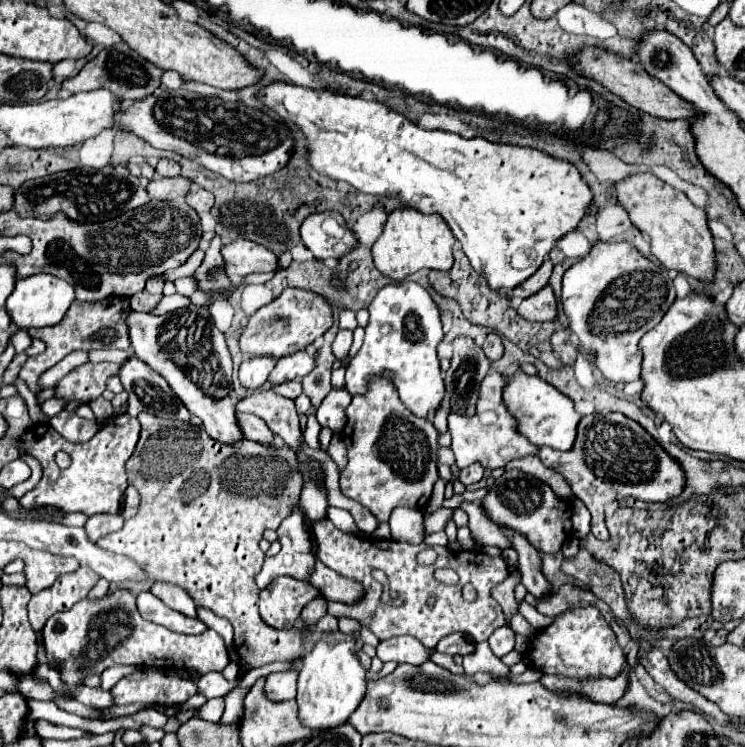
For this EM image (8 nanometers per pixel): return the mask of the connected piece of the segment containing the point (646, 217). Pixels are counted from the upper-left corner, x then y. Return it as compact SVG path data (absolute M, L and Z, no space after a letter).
M637 173L617 183L619 203L629 213L631 223L651 235L651 253L667 271L677 271L705 283L713 283L717 273L713 235L707 227L707 213L695 207L681 191L663 183L653 173Z

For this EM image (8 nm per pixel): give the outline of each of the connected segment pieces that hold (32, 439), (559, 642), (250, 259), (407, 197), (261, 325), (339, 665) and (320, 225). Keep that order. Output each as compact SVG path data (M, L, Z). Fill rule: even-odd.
M127 413L109 417L109 423L101 427L101 431L87 443L71 443L63 439L55 429L49 425L31 427L19 439L19 449L31 453L39 459L43 467L43 477L33 487L33 491L25 493L19 503L23 507L41 507L41 505L55 505L65 513L83 511L87 515L95 513L119 513L121 499L127 489L125 477L125 461L131 457L139 439L139 421ZM67 451L73 459L69 469L59 469L55 465L55 453Z
M573 607L553 617L553 623L547 629L541 629L531 637L523 657L531 669L543 675L563 675L579 681L617 677L625 663L625 653L617 645L613 629L597 607Z
M239 239L231 245L223 247L223 259L229 277L243 277L247 273L269 273L281 271L279 257L271 253L263 245L255 245L253 241Z
M273 81L269 83L267 87L263 87L259 93L257 93L257 101L261 105L265 105L269 111L277 113L283 121L289 121L293 123L305 137L307 141L307 161L309 165L319 173L319 175L325 175L333 181L347 181L351 183L359 193L367 193L367 195L375 195L375 197L397 197L403 205L407 207L413 207L413 209L419 209L421 213L439 213L447 225L451 227L453 235L457 237L457 241L461 243L463 247L463 253L469 257L473 269L487 281L487 285L499 293L499 295L511 295L511 291L523 283L525 279L529 279L543 263L543 259L547 257L547 253L551 251L553 243L563 237L565 233L573 231L587 205L591 203L591 191L587 187L587 183L581 179L579 171L575 165L571 165L569 161L561 161L561 159L555 159L555 157L549 157L545 153L541 153L539 149L533 149L533 147L519 147L519 145L505 145L505 143L491 143L483 137L477 137L477 139L465 139L457 133L451 133L451 131L439 131L439 129L421 129L415 121L407 119L405 115L385 107L383 103L379 101L365 101L363 97L355 97L355 95L349 95L349 93L339 93L339 91L331 91L331 89L307 89L307 87L299 87L295 83L285 83L285 81Z
M285 289L277 299L263 305L261 309L257 309L257 313L253 313L247 319L247 323L241 329L239 347L249 357L269 355L275 359L283 359L311 345L331 327L331 323L333 323L333 313L323 297L303 289Z
M341 631L323 633L315 649L303 659L303 667L297 679L297 705L299 721L309 729L333 729L343 725L351 713L359 707L365 695L365 669L355 657L357 639L347 637Z
M325 211L307 217L301 225L301 239L319 261L327 257L339 259L357 243L355 235L337 211Z

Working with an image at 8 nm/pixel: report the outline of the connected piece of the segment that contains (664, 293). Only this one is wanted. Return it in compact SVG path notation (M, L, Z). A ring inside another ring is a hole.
M599 241L593 245L587 257L571 265L563 275L563 291L561 303L563 313L569 319L569 331L579 341L579 347L593 357L595 367L599 367L605 381L611 383L629 383L639 379L641 371L641 353L639 353L639 339L653 329L661 317L667 313L675 299L675 289L669 273L645 259L635 247L629 243L607 243Z

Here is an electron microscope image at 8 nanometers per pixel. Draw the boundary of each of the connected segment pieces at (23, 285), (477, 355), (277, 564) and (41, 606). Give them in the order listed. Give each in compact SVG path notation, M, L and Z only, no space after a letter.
M39 273L39 275L31 275L27 279L17 281L13 293L7 299L7 313L13 321L13 325L19 329L47 327L47 325L55 325L63 319L63 315L69 309L69 305L73 303L73 299L75 299L75 291L69 283L61 281L55 275Z
M457 335L453 339L451 367L445 375L445 397L451 401L453 411L465 417L475 415L479 383L487 375L489 363L483 349L471 337Z
M299 507L293 509L293 513L283 521L283 525L279 525L277 535L283 547L279 555L267 557L261 571L255 575L255 583L259 589L263 589L263 585L269 585L275 577L281 575L309 581L315 555L311 551L311 535L307 531L307 519L299 511Z
M79 567L75 573L61 575L49 589L35 593L29 601L29 621L35 631L41 631L45 621L57 613L71 609L77 601L87 597L99 575L89 567Z

